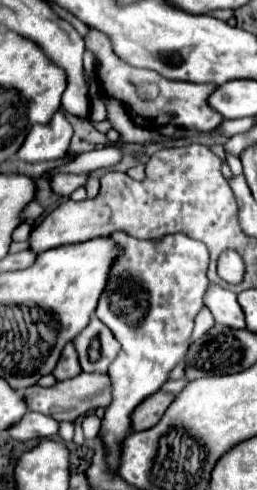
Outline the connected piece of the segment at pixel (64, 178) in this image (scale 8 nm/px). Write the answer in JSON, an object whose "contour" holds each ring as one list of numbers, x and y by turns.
{"contour":[[59,172,57,176,53,176,51,186,57,194,61,194,63,198,67,198,73,190,85,186,89,180,89,174,71,174,71,172]]}

